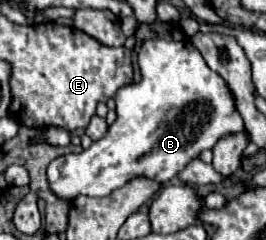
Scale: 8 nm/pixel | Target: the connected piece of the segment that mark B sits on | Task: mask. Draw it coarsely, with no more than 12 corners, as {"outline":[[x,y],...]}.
{"outline":[[147,39],[109,133],[49,165],[61,199],[165,183],[243,131],[191,41]]}

